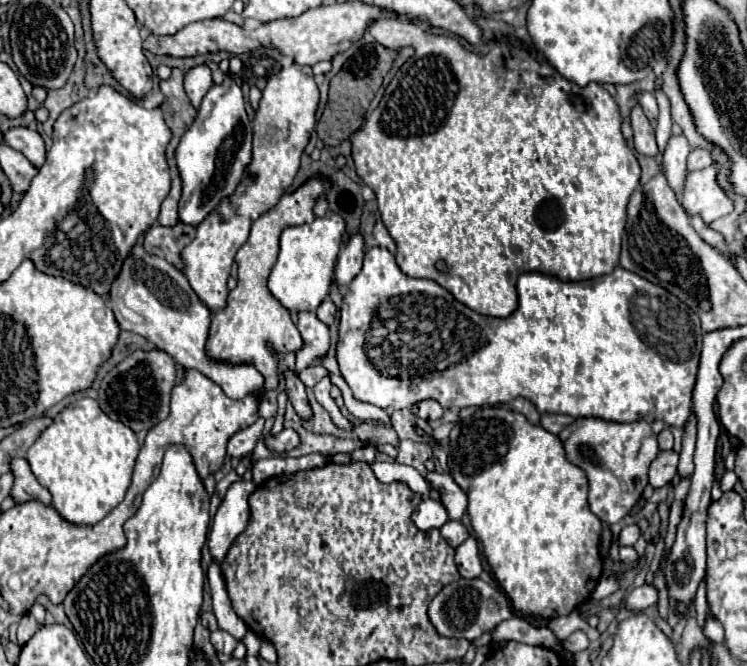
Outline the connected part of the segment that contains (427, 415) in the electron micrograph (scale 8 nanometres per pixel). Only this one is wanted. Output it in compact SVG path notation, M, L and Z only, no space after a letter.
M423 400L413 406L413 412L425 420L439 420L443 416L443 408L437 400Z

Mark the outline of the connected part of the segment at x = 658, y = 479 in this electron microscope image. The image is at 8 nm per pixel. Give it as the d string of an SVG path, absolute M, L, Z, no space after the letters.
M673 450L659 452L659 456L653 460L653 464L649 468L649 484L653 488L667 486L677 472L677 460L679 460L679 454Z

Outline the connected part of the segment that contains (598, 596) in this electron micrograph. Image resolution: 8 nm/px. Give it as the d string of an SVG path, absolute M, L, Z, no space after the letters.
M615 576L605 578L605 580L599 580L599 584L597 584L595 592L591 594L591 598L593 598L595 602L599 602L599 600L603 600L603 598L611 596L611 594L617 590L617 586L619 586L619 580L617 580Z

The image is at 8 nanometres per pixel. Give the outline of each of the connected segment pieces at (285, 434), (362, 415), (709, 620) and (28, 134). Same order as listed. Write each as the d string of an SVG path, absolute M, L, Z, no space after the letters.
M289 428L289 430L281 430L275 436L267 434L265 444L267 444L267 448L271 452L287 452L287 450L291 450L291 448L295 448L299 444L299 436L297 436L297 432L293 428Z
M329 372L329 378L335 386L339 386L339 390L343 392L343 398L345 398L345 406L349 408L349 412L357 418L357 420L363 420L363 422L385 422L387 426L391 426L391 418L389 414L383 410L383 408L377 408L377 406L371 406L371 404L363 404L363 402L357 402L349 390L349 386L345 384L345 380L341 376L335 376Z
M707 612L707 616L705 616L703 632L705 632L705 636L707 636L711 642L723 642L723 626L721 626L721 622L719 622L715 616L711 616L709 612Z
M13 128L3 134L3 142L11 148L23 152L35 168L41 168L45 162L45 142L39 132L31 132L29 128Z

